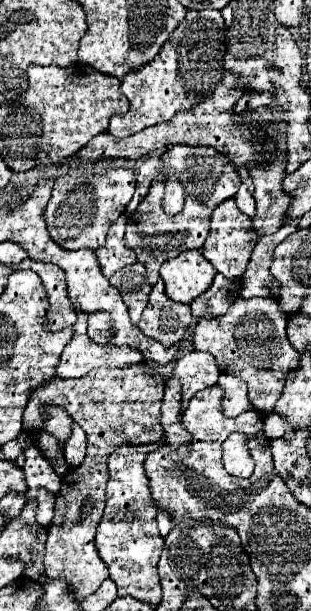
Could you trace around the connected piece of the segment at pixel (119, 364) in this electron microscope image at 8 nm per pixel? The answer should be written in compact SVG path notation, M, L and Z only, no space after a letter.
M77 312L75 336L61 354L61 360L55 368L57 378L81 378L89 370L107 366L107 368L129 368L131 364L141 364L143 356L139 356L133 348L119 346L97 346L87 336L87 314Z

